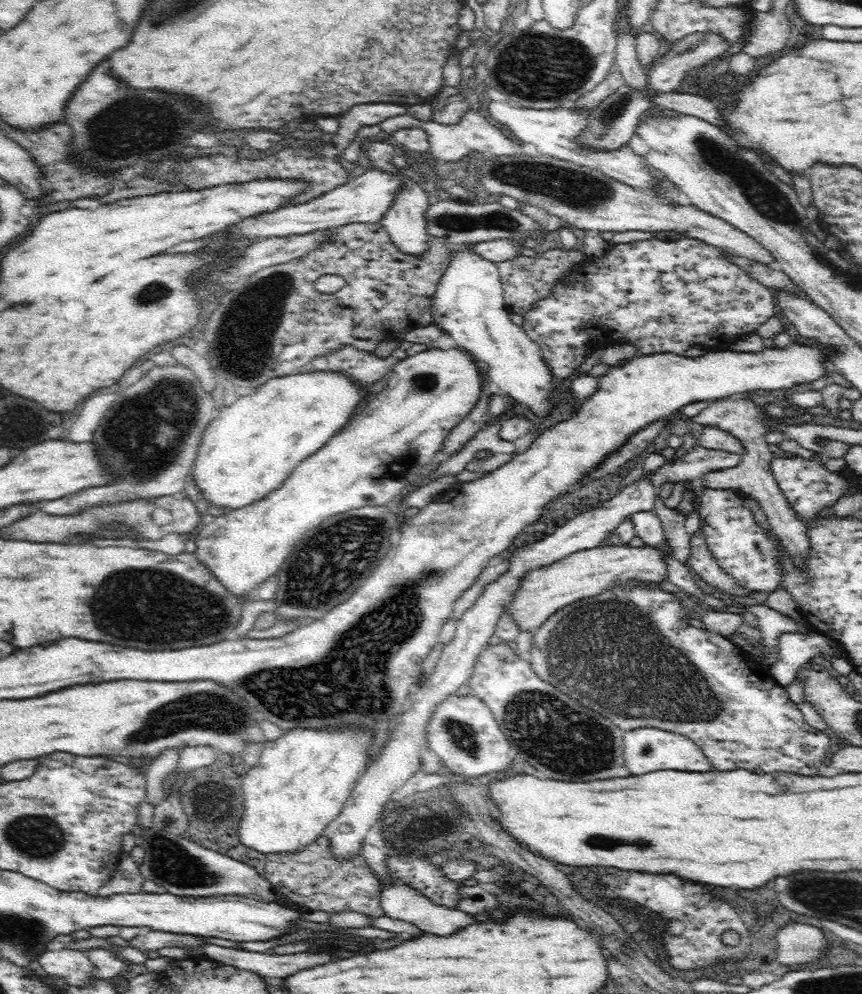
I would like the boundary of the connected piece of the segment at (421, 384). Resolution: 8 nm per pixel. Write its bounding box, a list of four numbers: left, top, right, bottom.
[196,347,482,598]

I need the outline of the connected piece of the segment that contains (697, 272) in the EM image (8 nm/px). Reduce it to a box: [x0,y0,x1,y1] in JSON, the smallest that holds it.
[523,236,778,378]

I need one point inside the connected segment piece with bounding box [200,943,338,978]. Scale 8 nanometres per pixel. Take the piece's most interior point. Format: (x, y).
(277, 965)

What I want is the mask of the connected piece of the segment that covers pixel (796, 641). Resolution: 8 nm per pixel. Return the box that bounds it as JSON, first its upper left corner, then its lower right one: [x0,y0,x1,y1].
[768,633,841,687]

